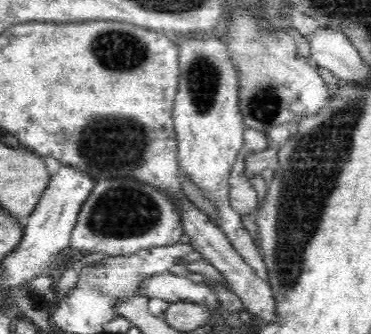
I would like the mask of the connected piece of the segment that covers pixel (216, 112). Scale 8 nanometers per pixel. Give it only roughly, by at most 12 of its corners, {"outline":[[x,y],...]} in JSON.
{"outline":[[187,39],[172,114],[178,167],[214,224],[266,280],[229,202],[243,148],[227,45]]}

